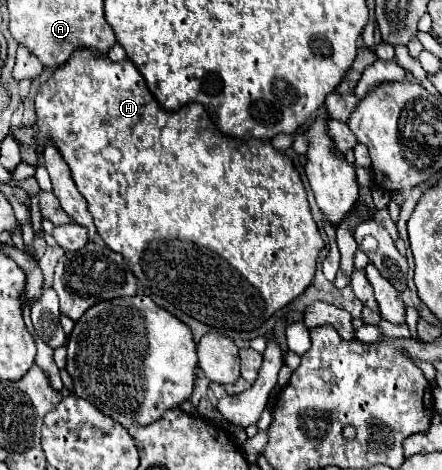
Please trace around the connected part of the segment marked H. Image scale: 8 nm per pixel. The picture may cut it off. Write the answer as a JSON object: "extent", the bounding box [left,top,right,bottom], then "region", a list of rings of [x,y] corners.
{"extent":[34,50,324,330],"region":[[[76,50],[70,60],[66,60],[60,68],[52,72],[52,76],[38,88],[34,98],[36,102],[36,148],[44,150],[48,142],[52,142],[62,154],[64,162],[70,166],[72,178],[80,190],[80,194],[88,200],[88,210],[94,216],[94,224],[98,234],[106,242],[106,246],[118,254],[122,254],[126,266],[134,272],[138,282],[154,296],[168,300],[184,314],[196,318],[202,324],[212,328],[228,328],[228,330],[256,330],[266,322],[274,312],[288,306],[294,298],[298,298],[314,280],[316,260],[324,242],[320,238],[318,226],[312,220],[312,212],[306,200],[306,190],[302,186],[300,174],[296,172],[292,160],[278,152],[270,142],[262,142],[258,138],[234,138],[226,136],[218,130],[218,126],[208,118],[208,112],[202,104],[186,104],[176,112],[168,112],[160,108],[160,104],[150,94],[142,74],[130,60],[112,62],[106,56],[98,56],[90,50]]]}

